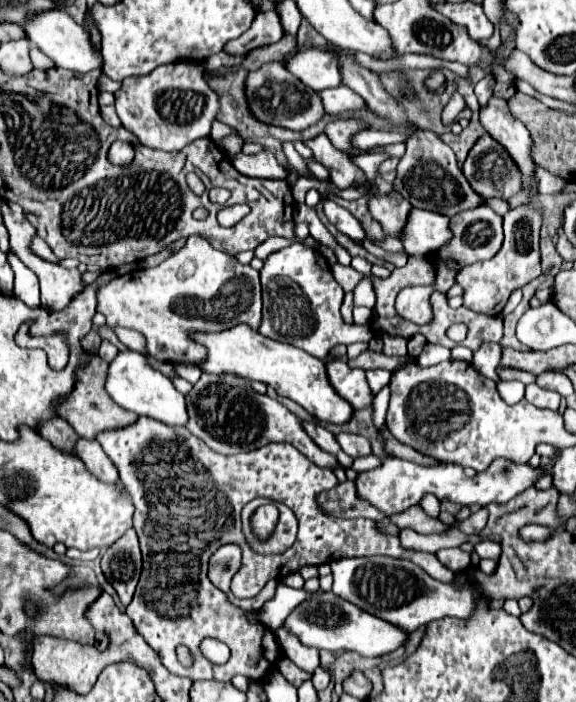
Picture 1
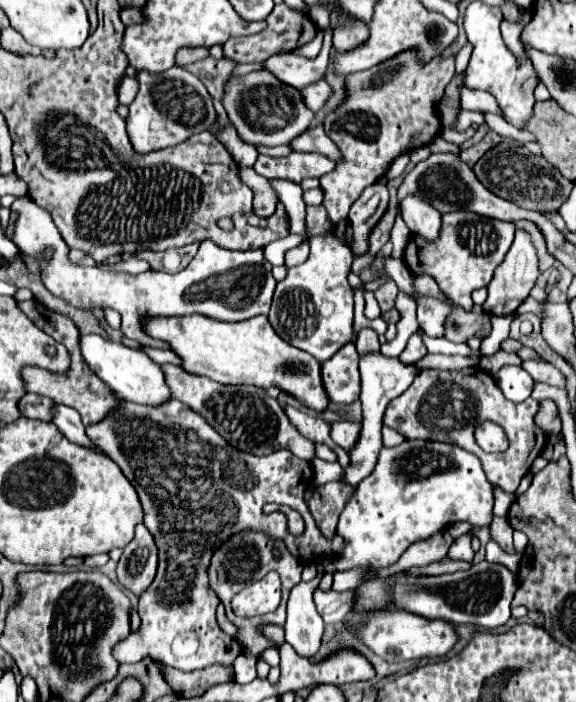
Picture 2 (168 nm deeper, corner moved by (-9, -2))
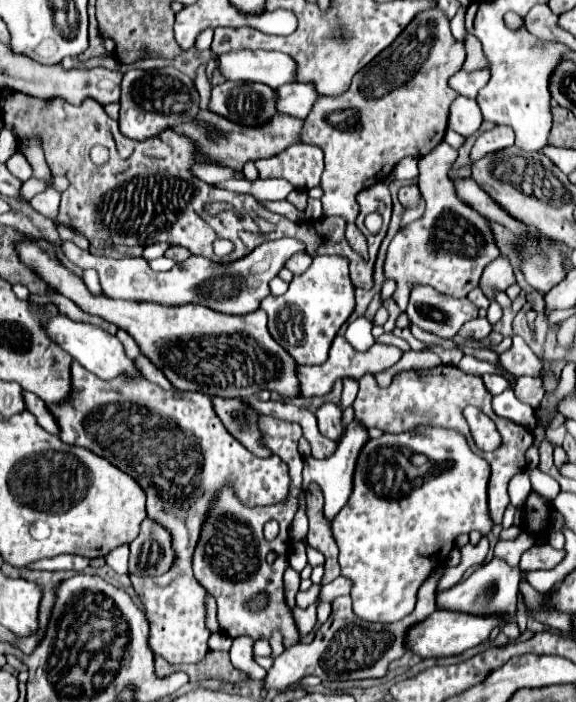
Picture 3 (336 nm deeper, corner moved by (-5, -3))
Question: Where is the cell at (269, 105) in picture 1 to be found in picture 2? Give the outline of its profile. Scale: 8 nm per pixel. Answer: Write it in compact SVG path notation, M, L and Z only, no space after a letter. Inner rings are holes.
M268 70L250 72L246 76L232 76L226 84L224 108L238 136L244 142L264 144L264 146L290 144L296 136L308 130L314 118L314 114L306 108L302 94L296 88L280 82Z

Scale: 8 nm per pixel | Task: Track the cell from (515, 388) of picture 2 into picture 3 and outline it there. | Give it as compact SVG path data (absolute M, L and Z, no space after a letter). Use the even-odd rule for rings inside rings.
M506 389L502 395L496 395L492 399L492 409L494 409L496 415L500 415L504 419L510 419L510 421L516 421L530 431L536 427L534 409L530 409L526 403L518 401L512 389Z

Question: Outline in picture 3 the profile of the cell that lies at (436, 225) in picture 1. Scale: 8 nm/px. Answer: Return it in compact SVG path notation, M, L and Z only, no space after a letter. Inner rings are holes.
M400 187L398 191L398 199L400 203L406 207L406 209L412 209L412 207L418 207L418 201L420 201L420 191L418 187Z

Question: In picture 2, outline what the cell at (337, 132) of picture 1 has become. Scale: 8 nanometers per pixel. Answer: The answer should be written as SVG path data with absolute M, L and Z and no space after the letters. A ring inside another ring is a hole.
M402 52L374 68L346 78L346 102L324 120L326 134L336 142L344 156L330 174L320 178L324 206L334 226L348 216L350 206L358 200L362 190L386 174L392 160L410 144L414 134L418 134L416 146L424 146L438 136L440 118L434 110L434 102L444 94L452 76L454 58L438 56L438 60L422 66L414 52Z

